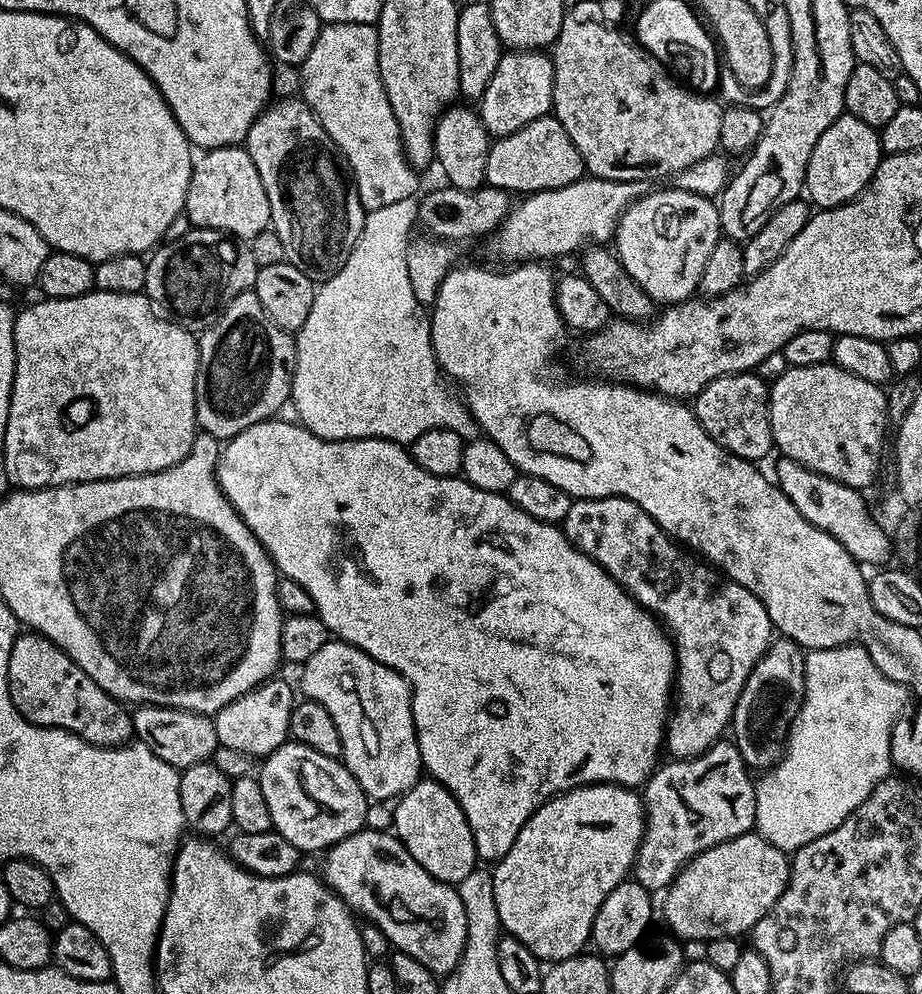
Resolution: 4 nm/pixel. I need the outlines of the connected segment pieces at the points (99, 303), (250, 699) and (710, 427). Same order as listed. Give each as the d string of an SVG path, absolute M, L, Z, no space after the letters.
M93 290L82 294L78 298L62 298L61 300L50 300L40 298L37 304L32 304L29 308L17 311L14 316L14 354L16 355L16 369L14 370L14 382L12 383L12 393L10 394L10 410L8 411L8 421L6 422L6 434L2 437L4 444L4 456L2 462L6 466L9 485L20 490L31 490L33 488L59 488L65 484L85 484L91 480L117 480L120 476L141 476L151 472L161 472L186 458L192 452L192 447L198 435L198 425L196 422L196 375L198 374L198 354L200 345L197 337L188 329L177 324L175 320L167 315L161 314L154 307L153 302L144 292L131 292L130 294L114 294L113 292L102 292Z
M281 678L266 680L254 690L234 698L222 710L215 713L216 733L221 748L242 750L253 758L269 756L278 746L289 743L290 714L298 702L297 693Z
M755 371L738 372L735 376L723 376L714 378L705 388L694 397L694 411L698 422L728 452L733 452L738 458L760 462L763 456L774 452L772 443L772 431L770 430L770 414L768 413L768 390L769 385Z

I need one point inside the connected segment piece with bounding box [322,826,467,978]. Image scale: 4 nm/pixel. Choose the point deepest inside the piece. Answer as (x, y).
(374, 874)

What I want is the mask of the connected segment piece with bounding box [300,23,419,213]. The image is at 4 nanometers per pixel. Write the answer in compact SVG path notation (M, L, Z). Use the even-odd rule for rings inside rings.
M325 23L318 34L318 39L314 42L314 47L310 50L306 62L300 66L302 72L302 98L311 106L312 112L319 118L321 126L326 130L328 137L335 142L336 147L339 149L341 155L348 165L353 180L356 184L356 189L359 192L359 202L364 210L369 213L374 210L379 210L381 207L390 206L391 203L398 202L399 199L408 196L416 196L418 190L418 176L419 173L412 168L408 160L404 157L403 148L401 146L400 131L398 130L397 119L394 118L393 107L390 106L388 97L386 97L386 90L382 86L381 72L378 70L378 44L377 32L375 25L364 23Z

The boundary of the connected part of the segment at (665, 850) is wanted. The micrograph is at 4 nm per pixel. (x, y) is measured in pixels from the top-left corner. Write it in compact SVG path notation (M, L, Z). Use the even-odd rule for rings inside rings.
M721 738L700 756L661 763L642 788L646 813L644 837L636 855L634 879L647 892L663 893L695 856L753 831L756 786L731 739Z

